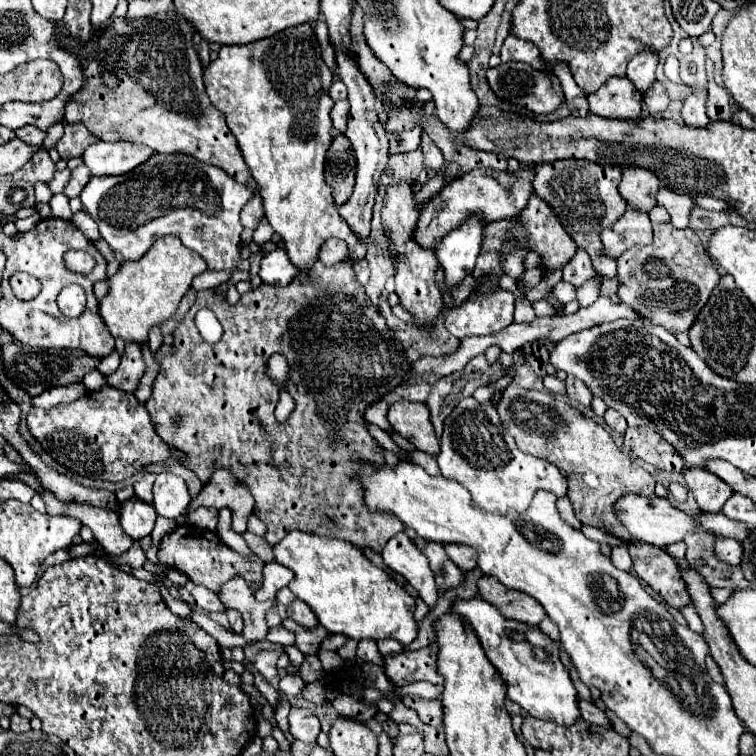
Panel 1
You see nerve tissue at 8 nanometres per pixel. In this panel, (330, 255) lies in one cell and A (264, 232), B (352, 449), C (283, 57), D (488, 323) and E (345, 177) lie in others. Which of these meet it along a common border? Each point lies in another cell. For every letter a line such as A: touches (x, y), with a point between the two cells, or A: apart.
A: apart
B: touches (333, 264)
C: touches (339, 239)
D: apart
E: apart

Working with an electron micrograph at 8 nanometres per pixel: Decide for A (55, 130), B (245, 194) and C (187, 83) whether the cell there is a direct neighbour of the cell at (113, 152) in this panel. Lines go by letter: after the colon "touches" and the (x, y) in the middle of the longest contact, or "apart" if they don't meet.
A: apart
B: touches (125, 172)
C: touches (130, 142)

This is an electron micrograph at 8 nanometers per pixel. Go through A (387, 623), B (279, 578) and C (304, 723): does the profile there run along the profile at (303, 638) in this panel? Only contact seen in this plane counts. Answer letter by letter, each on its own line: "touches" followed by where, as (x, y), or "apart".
A: touches (325, 628)
B: apart
C: apart

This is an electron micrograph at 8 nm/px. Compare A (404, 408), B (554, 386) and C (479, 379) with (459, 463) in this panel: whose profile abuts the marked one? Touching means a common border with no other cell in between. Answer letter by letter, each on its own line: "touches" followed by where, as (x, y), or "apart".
A: touches (439, 446)
B: apart
C: touches (450, 413)

